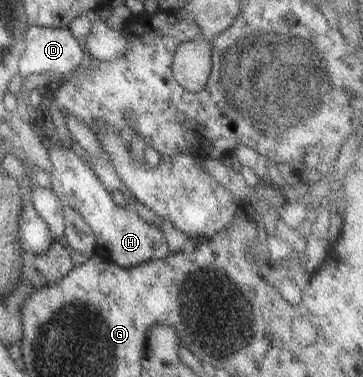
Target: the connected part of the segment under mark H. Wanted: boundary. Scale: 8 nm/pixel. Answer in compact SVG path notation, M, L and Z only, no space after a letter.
M59 146L47 149L47 157L51 162L50 188L57 195L62 207L66 206L75 211L88 225L94 235L94 241L97 241L97 245L101 245L105 251L109 251L115 265L130 268L149 260L165 258L171 253L159 228L146 223L128 206L116 205L109 190L105 190L89 165L73 154L70 148Z

